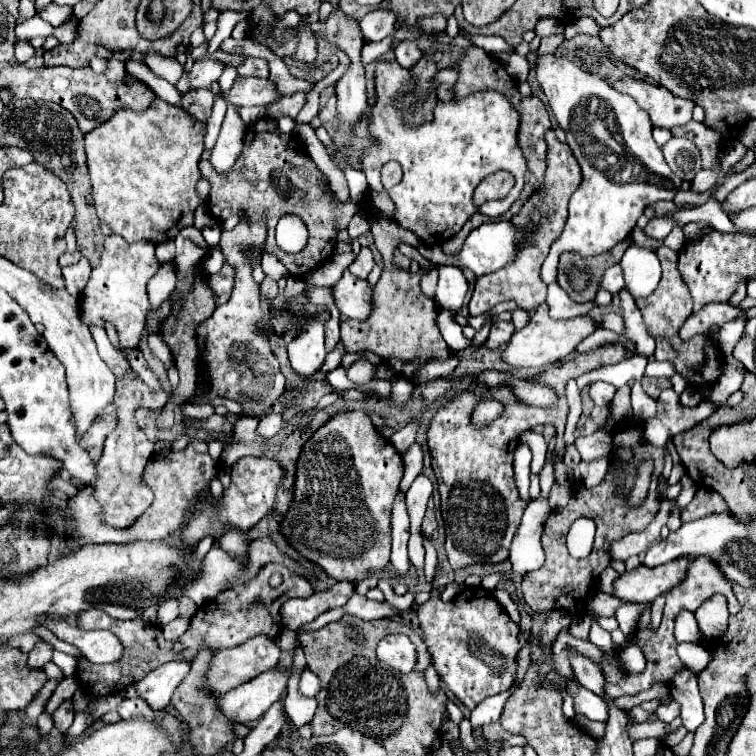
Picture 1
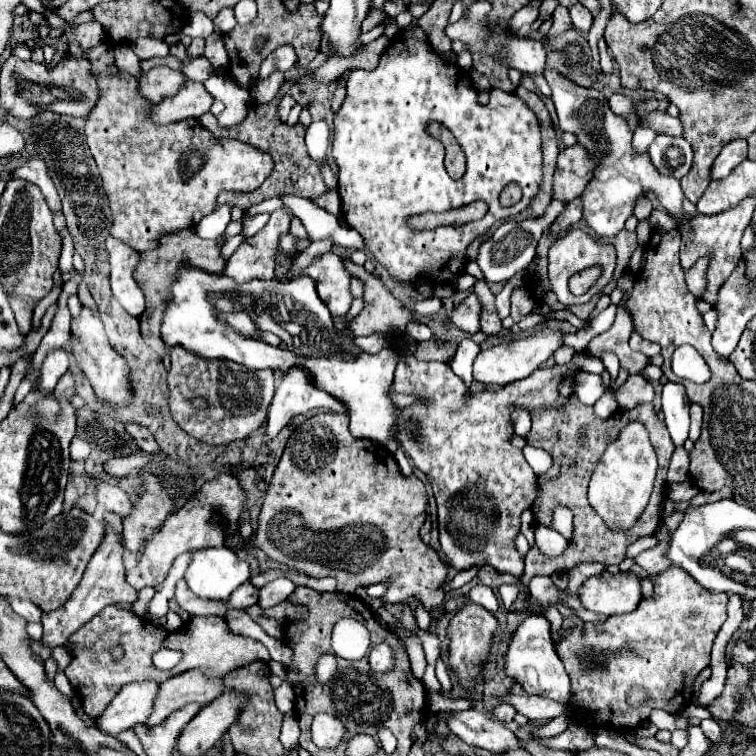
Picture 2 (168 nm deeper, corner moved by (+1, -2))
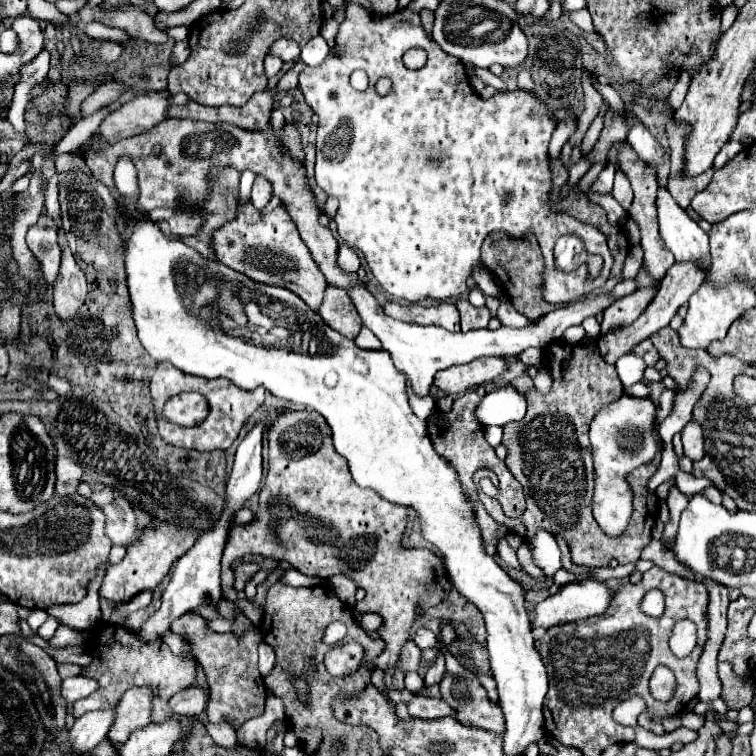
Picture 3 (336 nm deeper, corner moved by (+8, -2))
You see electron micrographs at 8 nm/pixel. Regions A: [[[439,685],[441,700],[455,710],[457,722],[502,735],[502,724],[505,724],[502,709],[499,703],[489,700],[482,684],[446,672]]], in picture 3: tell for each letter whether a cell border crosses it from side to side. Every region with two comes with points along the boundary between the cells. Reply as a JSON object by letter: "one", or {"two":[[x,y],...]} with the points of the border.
{"A":"one"}

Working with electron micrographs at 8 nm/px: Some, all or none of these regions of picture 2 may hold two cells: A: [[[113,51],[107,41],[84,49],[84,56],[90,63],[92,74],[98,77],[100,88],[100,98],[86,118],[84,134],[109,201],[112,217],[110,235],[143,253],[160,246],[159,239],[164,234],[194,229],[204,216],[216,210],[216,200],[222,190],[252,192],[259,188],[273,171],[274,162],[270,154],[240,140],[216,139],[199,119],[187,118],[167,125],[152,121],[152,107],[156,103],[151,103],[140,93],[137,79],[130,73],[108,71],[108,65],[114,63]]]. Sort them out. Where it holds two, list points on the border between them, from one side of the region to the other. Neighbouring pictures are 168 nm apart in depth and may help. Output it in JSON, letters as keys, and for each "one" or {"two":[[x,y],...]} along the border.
{"A":"one"}

